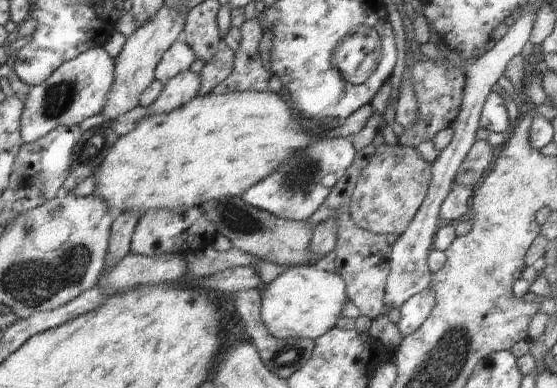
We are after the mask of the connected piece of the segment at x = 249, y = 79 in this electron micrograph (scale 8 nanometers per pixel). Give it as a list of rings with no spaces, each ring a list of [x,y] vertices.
[[[257,18],[246,21],[239,30],[241,41],[239,49],[235,51],[234,68],[225,81],[211,90],[212,94],[267,91],[272,75],[259,57],[258,47],[264,34],[260,21]]]

